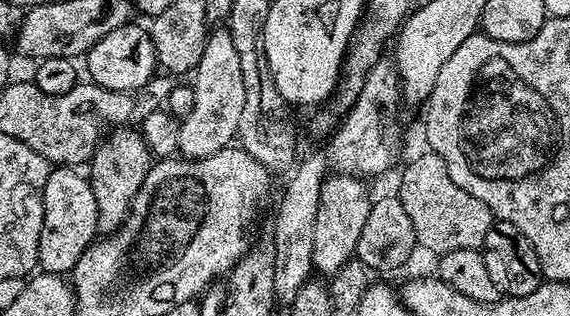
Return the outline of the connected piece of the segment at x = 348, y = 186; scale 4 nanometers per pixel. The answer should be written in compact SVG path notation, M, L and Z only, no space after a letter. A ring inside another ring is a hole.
M334 172L327 176L320 188L320 204L316 208L316 229L312 239L312 260L319 275L333 276L357 255L360 232L368 221L372 201L372 195L358 178L361 177Z

